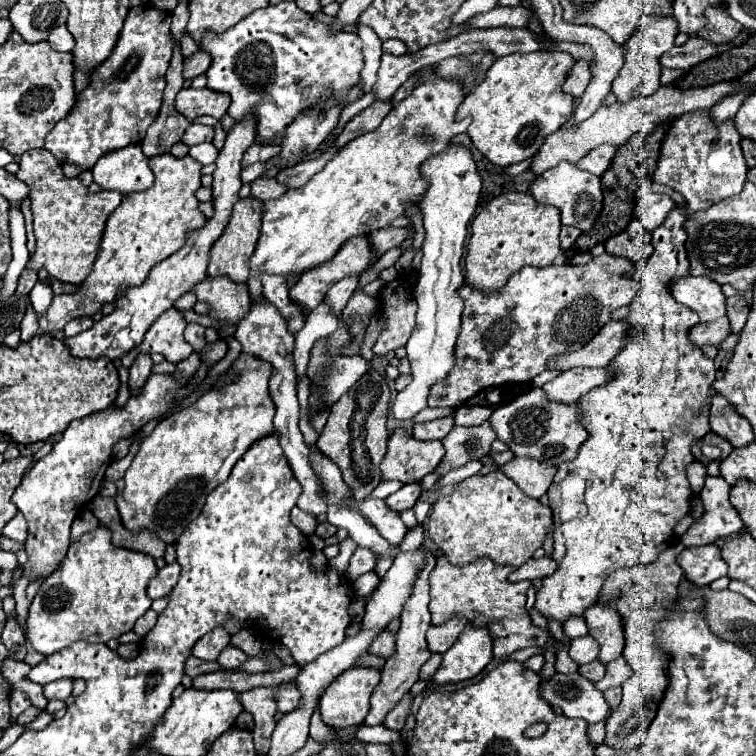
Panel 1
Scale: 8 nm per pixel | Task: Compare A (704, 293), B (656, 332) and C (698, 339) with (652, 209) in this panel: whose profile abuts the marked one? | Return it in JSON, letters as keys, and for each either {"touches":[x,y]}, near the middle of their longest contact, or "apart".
{"A":"apart","B":{"touches":[665,217]},"C":"apart"}

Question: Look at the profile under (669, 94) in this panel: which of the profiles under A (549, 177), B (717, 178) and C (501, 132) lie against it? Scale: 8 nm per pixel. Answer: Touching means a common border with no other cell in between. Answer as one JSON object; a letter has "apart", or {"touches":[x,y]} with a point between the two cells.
{"A":{"touches":[556,165]},"B":{"touches":[688,112]},"C":{"touches":[545,139]}}

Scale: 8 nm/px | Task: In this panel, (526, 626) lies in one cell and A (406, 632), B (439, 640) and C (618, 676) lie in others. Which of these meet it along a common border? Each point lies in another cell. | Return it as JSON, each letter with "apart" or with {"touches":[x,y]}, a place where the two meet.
{"A":{"touches":[429,591]},"B":{"touches":[451,619]},"C":"apart"}

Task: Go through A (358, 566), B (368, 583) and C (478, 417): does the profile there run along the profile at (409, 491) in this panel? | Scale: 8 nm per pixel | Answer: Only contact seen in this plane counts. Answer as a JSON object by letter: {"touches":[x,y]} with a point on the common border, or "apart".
{"A":"apart","B":"apart","C":"apart"}

